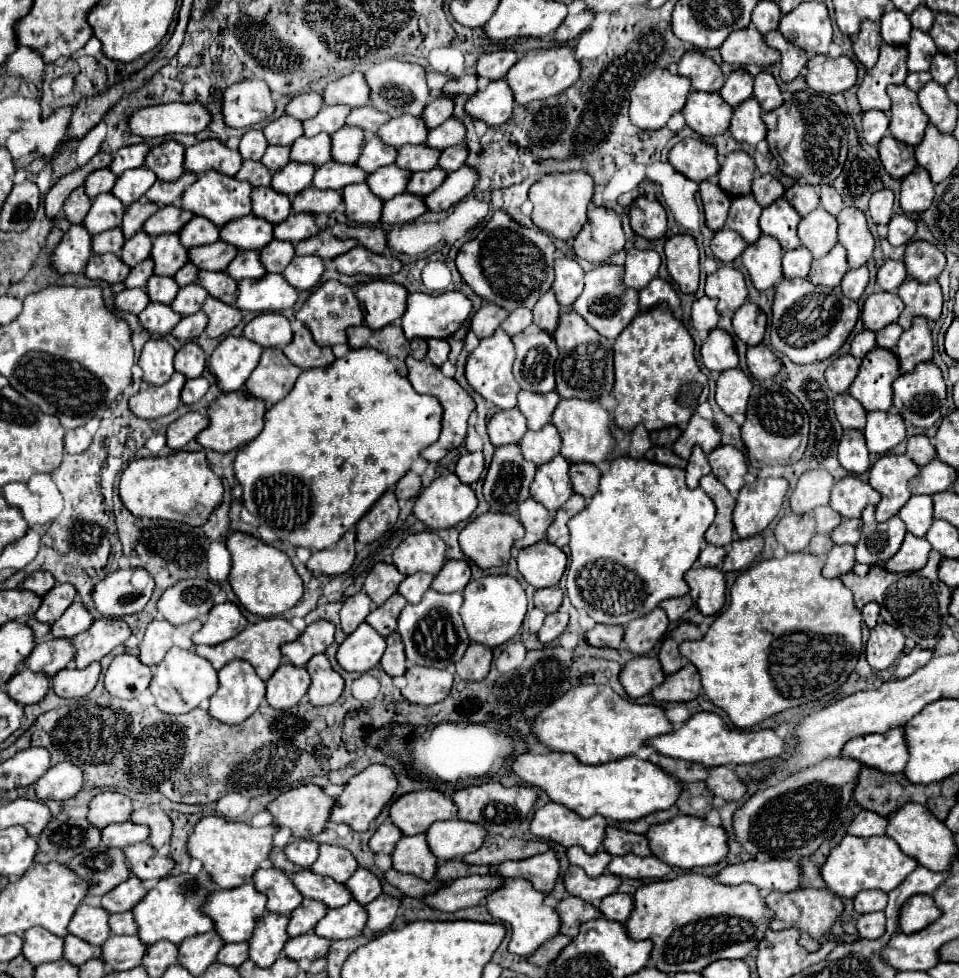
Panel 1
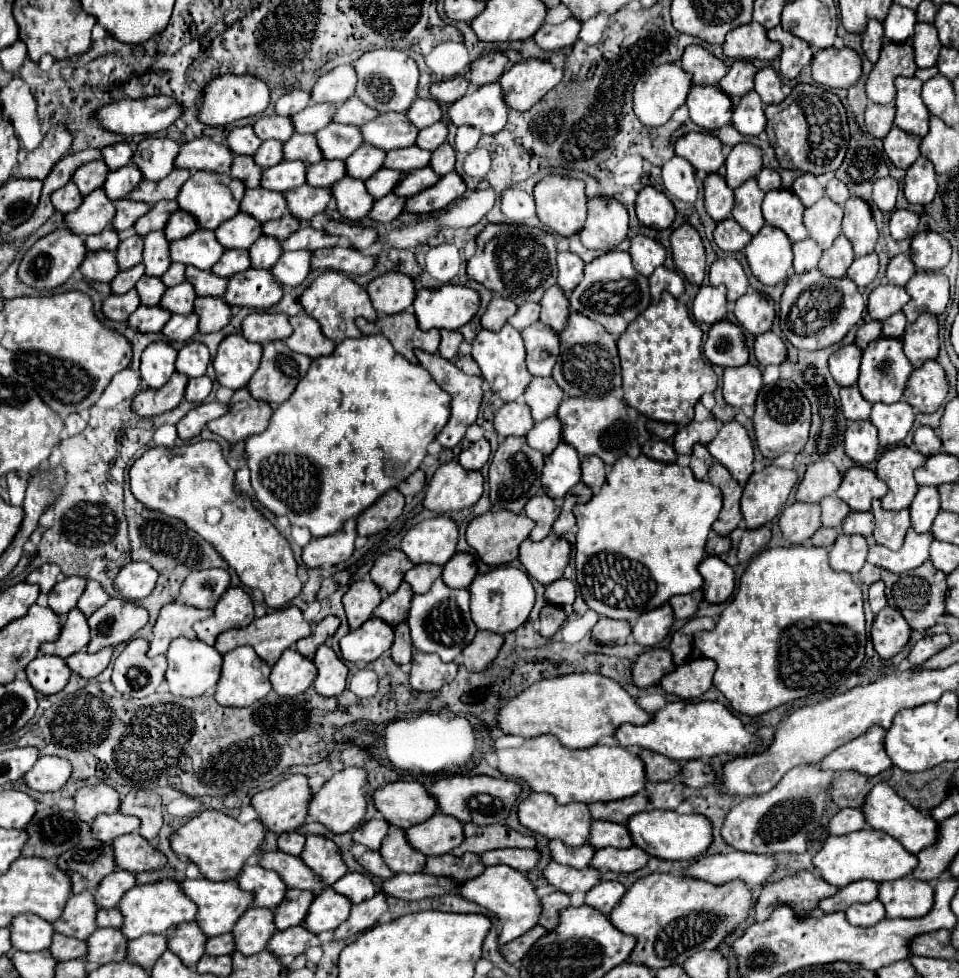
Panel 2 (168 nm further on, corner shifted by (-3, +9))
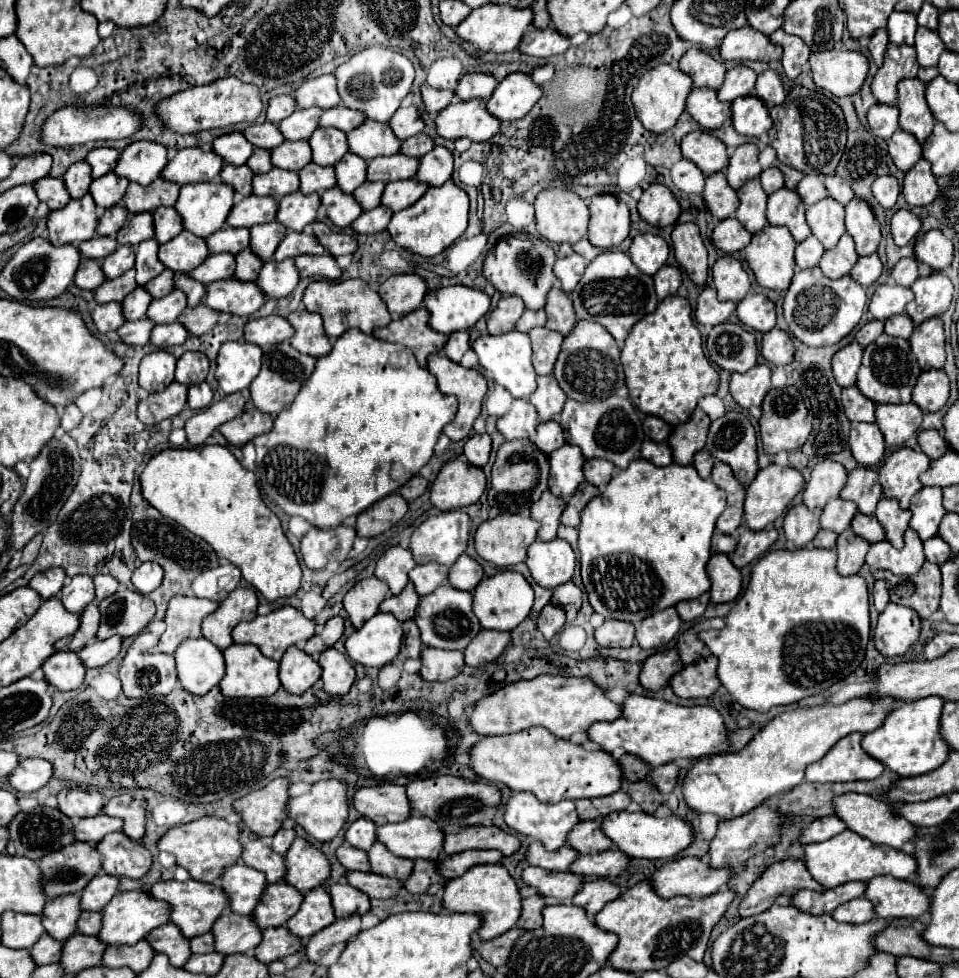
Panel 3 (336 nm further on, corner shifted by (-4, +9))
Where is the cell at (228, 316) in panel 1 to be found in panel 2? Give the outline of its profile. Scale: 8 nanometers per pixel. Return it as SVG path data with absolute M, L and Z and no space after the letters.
M196 297L194 313L200 317L200 333L220 331L232 319L232 309L222 297Z

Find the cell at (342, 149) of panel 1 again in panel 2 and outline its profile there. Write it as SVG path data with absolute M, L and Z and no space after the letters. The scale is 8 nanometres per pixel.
M332 123L330 127L324 127L322 131L316 133L316 137L324 153L324 159L346 161L352 155L352 151L356 151L358 145L362 145L360 127L350 127L340 123Z

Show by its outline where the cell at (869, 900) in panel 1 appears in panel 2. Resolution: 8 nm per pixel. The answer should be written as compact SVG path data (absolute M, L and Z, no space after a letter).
M854 881L846 885L844 889L838 891L838 895L824 899L820 909L824 913L834 913L834 911L846 911L854 903L870 903L878 899L878 883L870 881Z

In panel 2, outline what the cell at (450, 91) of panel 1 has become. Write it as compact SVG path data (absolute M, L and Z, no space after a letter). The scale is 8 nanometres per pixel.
M454 77L454 79L432 83L430 93L438 103L454 103L468 93L468 87L470 81L466 77Z

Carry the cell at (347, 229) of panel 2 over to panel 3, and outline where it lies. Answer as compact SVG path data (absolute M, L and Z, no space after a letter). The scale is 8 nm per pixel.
M315 221L313 223L313 233L315 233L315 239L333 257L339 257L339 255L345 255L345 253L355 253L355 249L357 249L355 237L349 237L345 233L339 233L339 231L333 231L325 223L317 223Z

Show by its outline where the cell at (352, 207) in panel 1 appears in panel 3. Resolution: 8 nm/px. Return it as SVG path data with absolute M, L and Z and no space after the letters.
M339 187L327 189L321 195L321 203L327 209L327 217L331 219L333 225L337 225L339 229L349 227L361 213L359 203L355 203L355 199L351 199L351 195L343 195L339 191Z

